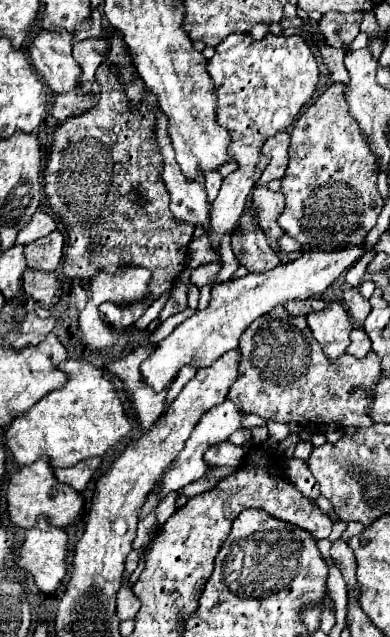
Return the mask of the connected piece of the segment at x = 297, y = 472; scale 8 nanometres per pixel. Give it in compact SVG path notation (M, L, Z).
M292 458L286 462L286 476L288 480L308 498L308 500L316 500L320 496L320 488L316 484L316 480L312 478L308 466L304 460L298 460L298 458Z

